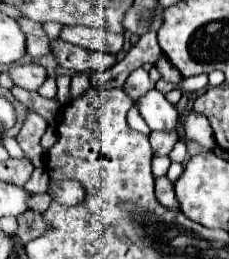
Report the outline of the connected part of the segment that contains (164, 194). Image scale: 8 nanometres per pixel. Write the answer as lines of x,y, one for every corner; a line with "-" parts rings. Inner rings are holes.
164,176
164,178
158,178
156,180
156,198
158,202
164,206
164,208
174,208
178,210
178,200
174,196
174,186
170,184
170,180

